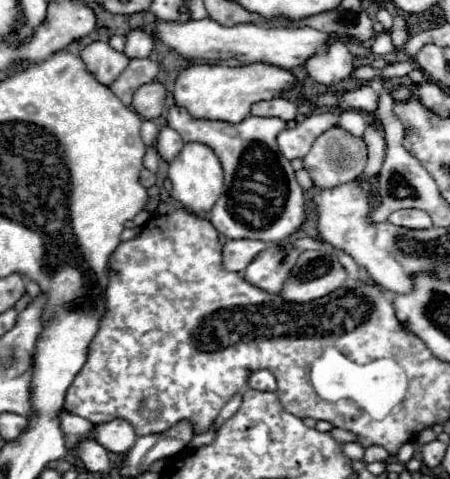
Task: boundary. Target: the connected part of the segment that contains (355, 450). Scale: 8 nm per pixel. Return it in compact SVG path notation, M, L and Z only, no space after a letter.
M345 443L343 445L343 451L349 459L353 461L363 461L363 453L365 453L365 447L361 443Z

